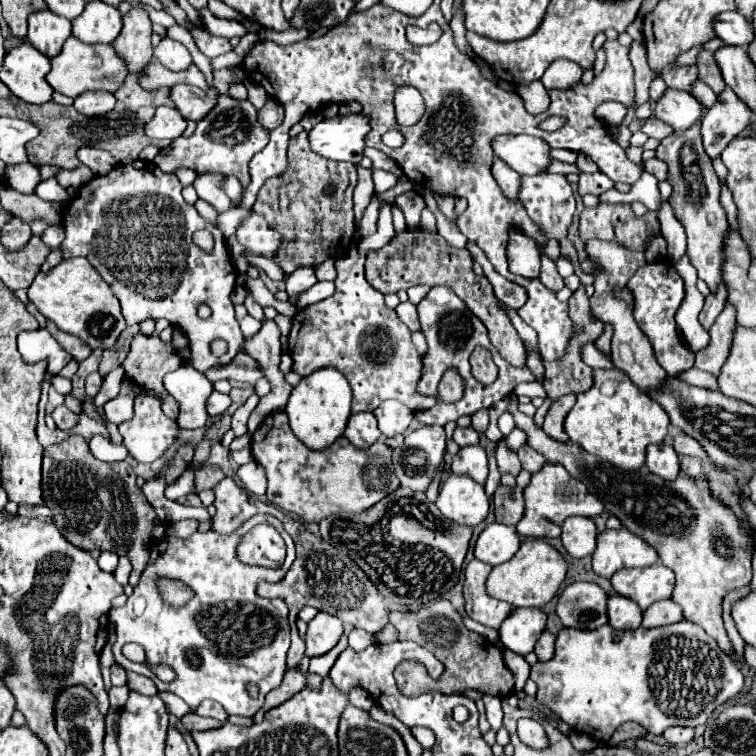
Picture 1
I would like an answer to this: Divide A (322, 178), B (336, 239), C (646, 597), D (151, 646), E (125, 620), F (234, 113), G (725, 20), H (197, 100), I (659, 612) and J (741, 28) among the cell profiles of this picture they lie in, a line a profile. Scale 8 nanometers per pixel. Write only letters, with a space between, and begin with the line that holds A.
A B
C
D E
F
G J
H
I

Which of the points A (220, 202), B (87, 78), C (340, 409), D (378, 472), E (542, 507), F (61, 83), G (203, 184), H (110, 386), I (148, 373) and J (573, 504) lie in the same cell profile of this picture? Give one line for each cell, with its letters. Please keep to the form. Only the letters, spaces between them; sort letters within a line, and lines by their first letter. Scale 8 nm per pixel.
A G
B F
C
D
E J
H
I

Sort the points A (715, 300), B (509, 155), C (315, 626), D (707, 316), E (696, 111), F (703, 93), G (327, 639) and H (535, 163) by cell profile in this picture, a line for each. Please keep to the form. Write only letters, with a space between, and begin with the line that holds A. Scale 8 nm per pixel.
A D
B H
C G
E
F

